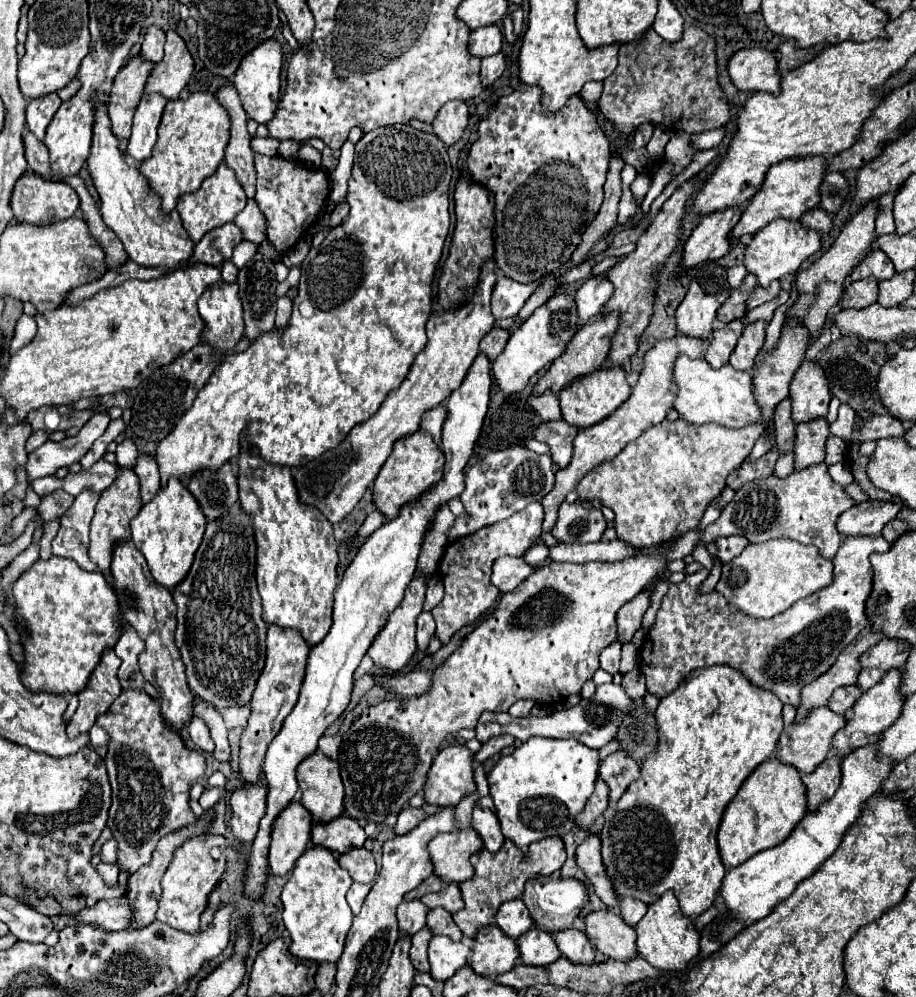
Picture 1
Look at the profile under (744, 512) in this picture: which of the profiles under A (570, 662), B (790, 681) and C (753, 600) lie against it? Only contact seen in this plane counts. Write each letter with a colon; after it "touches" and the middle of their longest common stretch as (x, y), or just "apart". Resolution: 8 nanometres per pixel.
A: touches (665, 548)
B: touches (839, 548)
C: touches (797, 541)

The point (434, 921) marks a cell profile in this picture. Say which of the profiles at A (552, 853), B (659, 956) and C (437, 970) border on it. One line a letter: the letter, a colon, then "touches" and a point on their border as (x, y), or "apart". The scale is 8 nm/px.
A: touches (456, 925)
B: apart
C: touches (447, 937)

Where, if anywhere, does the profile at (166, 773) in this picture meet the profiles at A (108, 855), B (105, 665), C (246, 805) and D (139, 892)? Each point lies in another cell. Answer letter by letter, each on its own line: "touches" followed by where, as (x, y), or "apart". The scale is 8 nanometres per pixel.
A: touches (117, 847)
B: touches (108, 707)
C: apart
D: touches (159, 840)

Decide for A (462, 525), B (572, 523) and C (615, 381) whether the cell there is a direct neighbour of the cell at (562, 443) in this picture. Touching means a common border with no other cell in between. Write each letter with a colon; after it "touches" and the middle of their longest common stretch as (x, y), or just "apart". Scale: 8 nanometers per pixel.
A: touches (551, 461)
B: apart
C: touches (569, 423)

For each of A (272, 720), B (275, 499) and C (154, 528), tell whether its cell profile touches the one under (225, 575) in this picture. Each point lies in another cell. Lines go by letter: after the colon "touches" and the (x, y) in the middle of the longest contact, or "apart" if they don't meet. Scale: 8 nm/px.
A: touches (263, 666)
B: touches (255, 566)
C: touches (193, 558)

